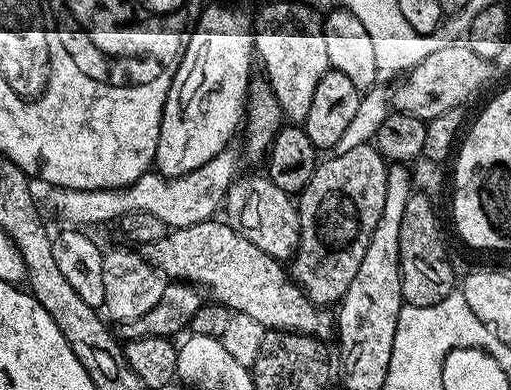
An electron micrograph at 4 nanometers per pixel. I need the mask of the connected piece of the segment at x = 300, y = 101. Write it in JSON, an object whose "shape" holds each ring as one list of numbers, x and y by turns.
{"shape":[[283,19,277,29,253,25,253,46,256,56,265,63,265,77,280,101,286,120,293,125,304,124,319,81,329,70,327,41,324,32,308,29,304,23]]}

